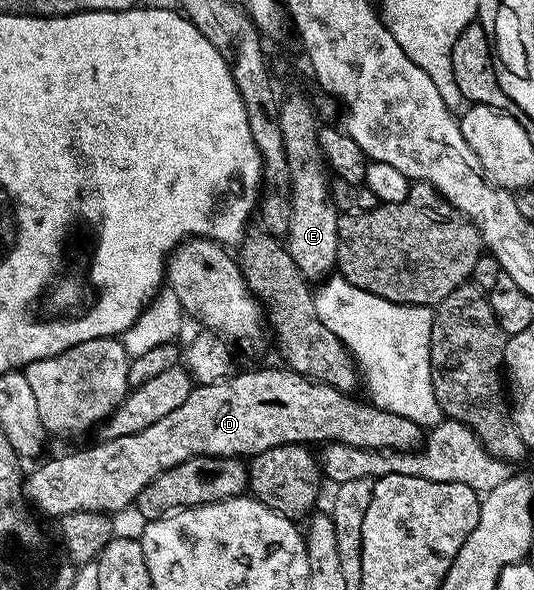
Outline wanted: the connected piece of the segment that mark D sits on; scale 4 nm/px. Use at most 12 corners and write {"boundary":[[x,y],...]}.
{"boundary":[[289,369],[203,383],[39,462],[46,515],[115,513],[197,455],[412,451],[423,428]]}

